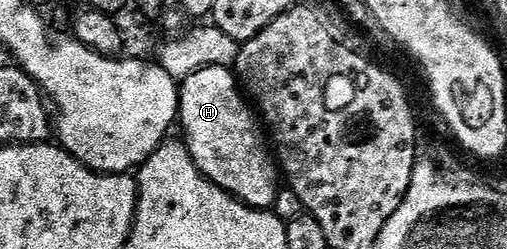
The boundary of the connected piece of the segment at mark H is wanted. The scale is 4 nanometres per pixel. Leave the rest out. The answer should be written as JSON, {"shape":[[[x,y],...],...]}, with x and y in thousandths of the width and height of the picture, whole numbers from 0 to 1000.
{"shape":[[[408,253],[387,285],[375,289],[357,325],[349,486],[355,506],[361,498],[361,534],[369,546],[365,578],[385,647],[385,667],[420,739],[495,839],[527,847],[540,827],[554,755],[554,683],[538,627],[536,586],[515,514],[513,474],[507,466],[505,442],[491,418],[465,297],[454,273]]]}

